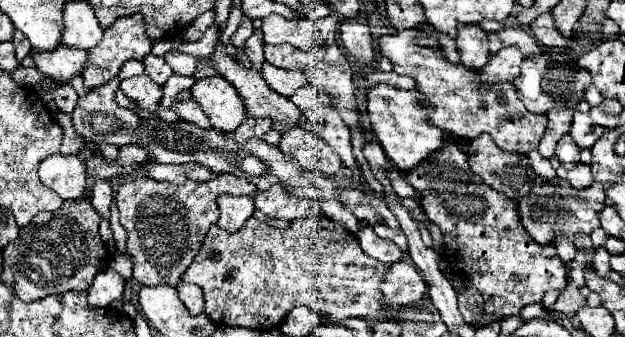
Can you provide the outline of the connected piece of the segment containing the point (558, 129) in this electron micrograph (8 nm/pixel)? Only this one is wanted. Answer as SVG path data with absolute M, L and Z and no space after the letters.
M567 108L549 112L549 124L547 124L547 130L545 130L545 134L543 134L541 142L539 142L539 148L537 148L543 158L553 156L557 142L571 128L571 116L573 116L573 112L567 112Z

